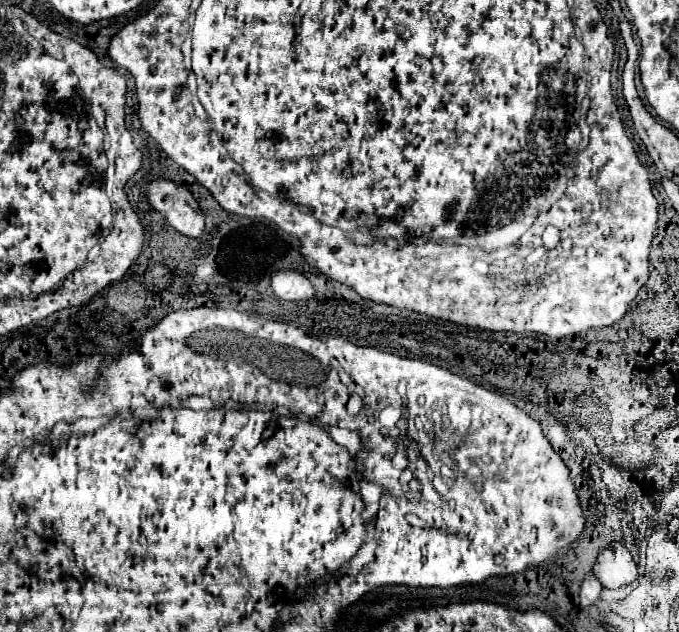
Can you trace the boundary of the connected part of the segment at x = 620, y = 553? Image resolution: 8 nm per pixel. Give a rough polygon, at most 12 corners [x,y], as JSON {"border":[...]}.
{"border":[[609,543],[593,573],[607,589],[637,577],[625,543]]}

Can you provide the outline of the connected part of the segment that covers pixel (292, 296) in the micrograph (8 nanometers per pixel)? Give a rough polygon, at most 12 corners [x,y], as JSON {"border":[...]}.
{"border":[[291,269],[273,273],[271,287],[279,299],[309,299],[311,281]]}

